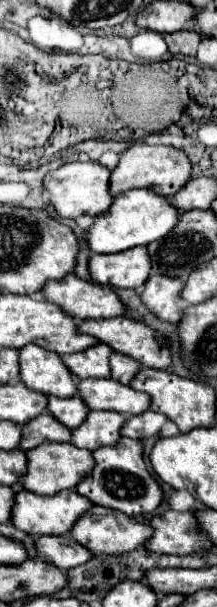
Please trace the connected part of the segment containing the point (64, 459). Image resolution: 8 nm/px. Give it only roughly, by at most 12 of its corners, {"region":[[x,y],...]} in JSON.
{"region":[[73,444],[29,450],[25,490],[53,494],[75,488],[95,466]]}

